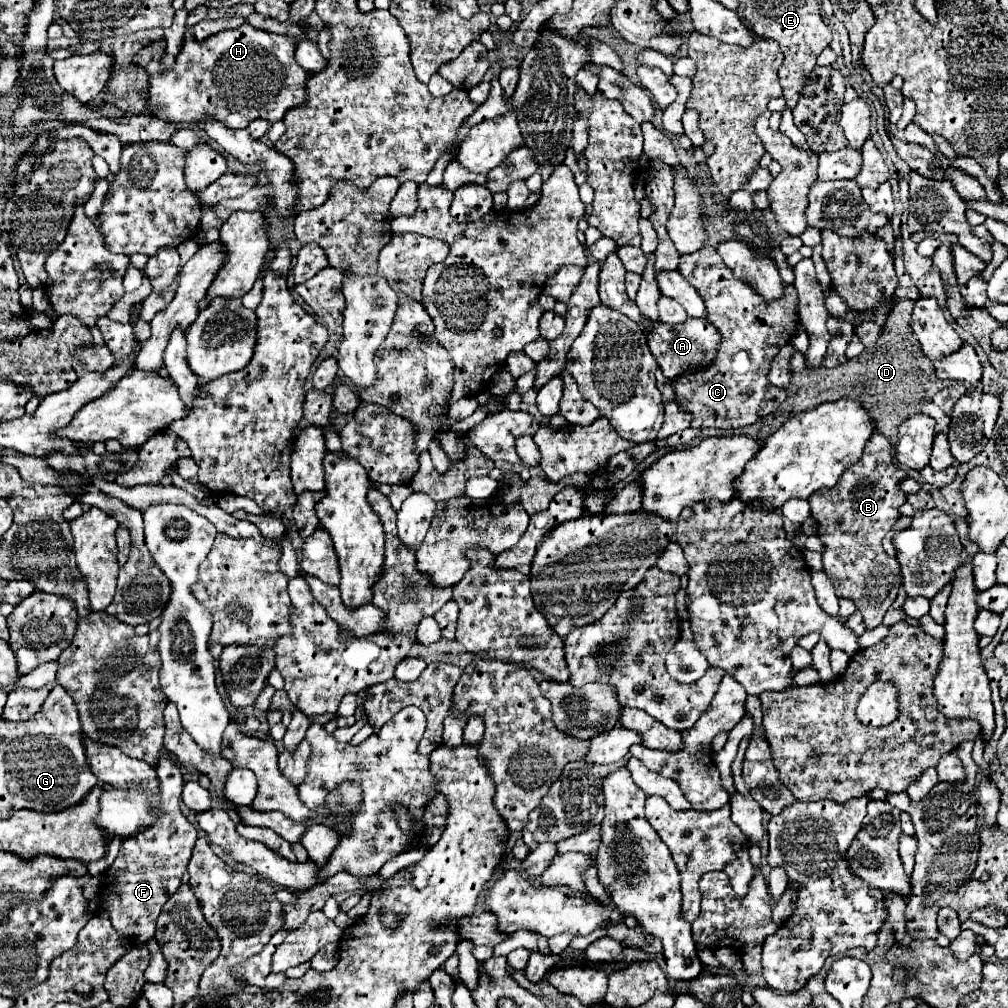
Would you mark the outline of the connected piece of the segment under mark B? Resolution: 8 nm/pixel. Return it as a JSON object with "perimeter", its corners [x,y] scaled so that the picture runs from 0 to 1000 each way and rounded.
{"perimeter":[[[869,429],[861,437],[855,454],[835,470],[825,486],[817,484],[802,494],[812,532],[817,538],[817,567],[825,575],[829,591],[843,593],[857,609],[859,625],[875,619],[895,579],[893,560],[887,552],[879,550],[875,536],[893,514],[891,504],[899,498],[899,490],[893,486],[897,474],[901,472],[887,458],[883,437]]]}

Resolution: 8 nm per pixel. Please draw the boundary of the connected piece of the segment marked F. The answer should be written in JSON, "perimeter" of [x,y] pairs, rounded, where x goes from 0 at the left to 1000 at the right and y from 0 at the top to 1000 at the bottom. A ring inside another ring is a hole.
{"perimeter":[[[161,742],[161,752],[157,756],[157,774],[159,774],[160,808],[157,815],[137,829],[125,833],[119,841],[117,851],[113,857],[99,869],[101,875],[101,901],[107,903],[111,919],[125,927],[135,931],[137,935],[145,935],[153,929],[155,913],[161,905],[161,899],[169,891],[171,885],[177,883],[181,877],[181,869],[185,865],[185,859],[188,855],[196,823],[183,812],[179,806],[179,794],[181,788],[181,764],[171,756],[167,746]]]}

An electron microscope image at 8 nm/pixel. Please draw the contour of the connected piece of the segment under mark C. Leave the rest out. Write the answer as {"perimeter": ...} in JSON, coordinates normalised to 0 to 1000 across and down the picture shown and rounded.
{"perimeter":[[[698,244],[688,252],[677,254],[673,268],[694,290],[694,294],[698,296],[700,308],[702,308],[702,319],[706,319],[712,325],[712,329],[716,331],[712,355],[706,363],[702,363],[700,367],[683,369],[679,375],[667,379],[673,401],[688,413],[687,425],[736,425],[736,423],[752,419],[756,413],[770,409],[772,403],[780,395],[780,387],[768,385],[762,379],[762,367],[764,367],[766,355],[772,351],[772,347],[778,341],[784,339],[784,335],[788,333],[788,329],[792,325],[792,313],[790,313],[792,294],[790,294],[788,284],[780,284],[778,296],[762,302],[742,282],[738,282],[726,274],[726,268],[716,260],[714,252],[710,250],[710,244]]]}

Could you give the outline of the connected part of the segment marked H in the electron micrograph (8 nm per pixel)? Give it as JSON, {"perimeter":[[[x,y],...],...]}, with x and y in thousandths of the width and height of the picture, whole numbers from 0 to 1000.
{"perimeter":[[[242,22],[236,30],[224,30],[212,34],[200,42],[192,40],[188,32],[185,32],[183,46],[175,58],[175,63],[169,69],[159,67],[159,42],[149,42],[145,48],[135,54],[135,62],[147,69],[147,105],[145,111],[151,115],[165,119],[165,121],[194,121],[202,113],[212,115],[220,123],[230,129],[244,127],[248,119],[262,117],[262,119],[280,119],[282,113],[294,105],[304,103],[304,81],[306,71],[294,63],[294,38],[276,36],[262,30],[256,30]]]}

